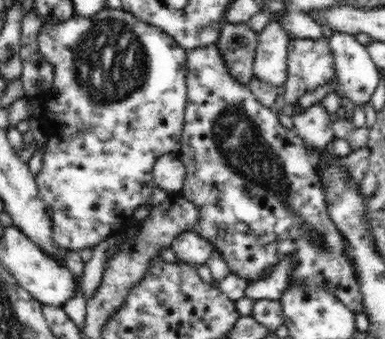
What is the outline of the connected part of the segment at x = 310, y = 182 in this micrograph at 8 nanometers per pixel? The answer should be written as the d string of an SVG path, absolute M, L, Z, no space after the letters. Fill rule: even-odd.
M208 45L202 47L198 54L191 51L187 52L187 104L185 109L184 127L181 136L181 148L178 152L179 158L184 164L186 175L181 187L181 193L188 200L191 201L199 211L199 218L192 226L191 231L201 235L207 239L215 247L216 251L226 260L227 266L232 272L243 277L249 283L260 281L266 275L268 267L275 267L281 263L282 257L291 255L291 266L289 267L289 279L293 283L299 285L309 285L310 287L323 287L326 291L334 294L342 303L346 304L350 311L356 313L364 313L364 306L362 306L362 294L360 294L360 284L356 280L356 268L352 264L352 260L344 254L346 251L346 238L342 237L340 230L336 228L336 224L328 214L328 204L326 204L326 194L324 186L320 182L320 177L315 171L315 167L308 161L308 150L304 146L304 142L298 138L298 134L294 129L288 130L284 127L276 111L273 108L262 105L252 93L252 90L232 77L224 63L222 54L219 48L215 45ZM272 193L278 197L280 203L272 203Z

